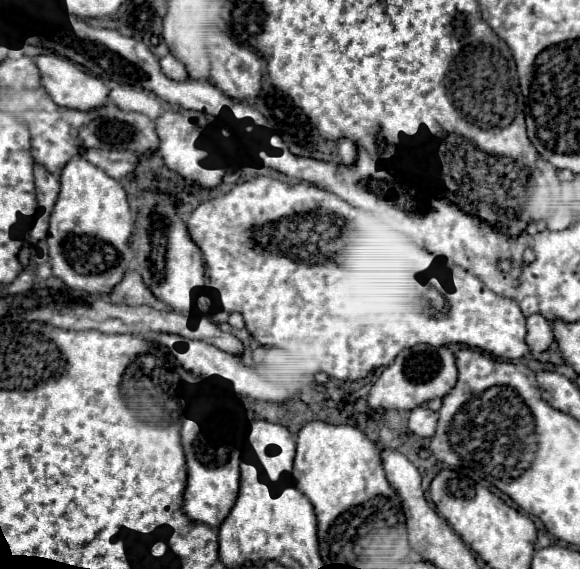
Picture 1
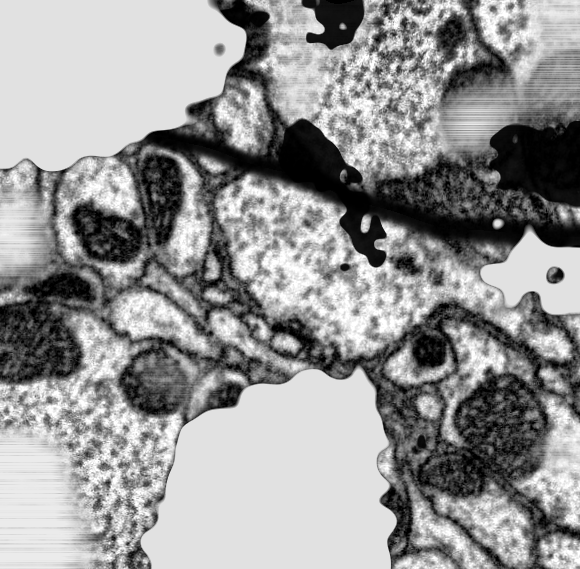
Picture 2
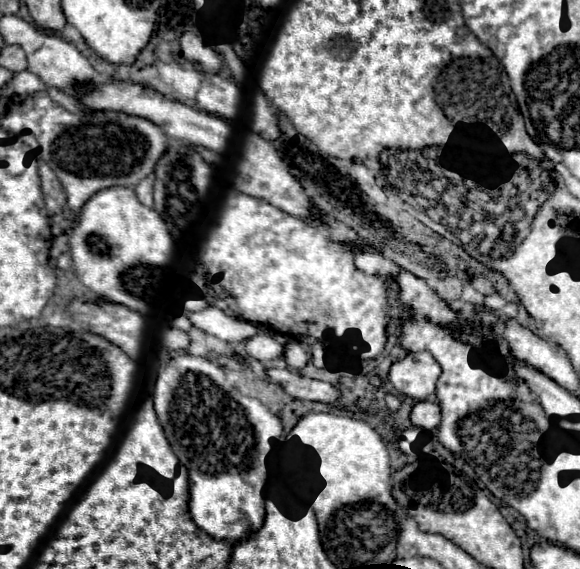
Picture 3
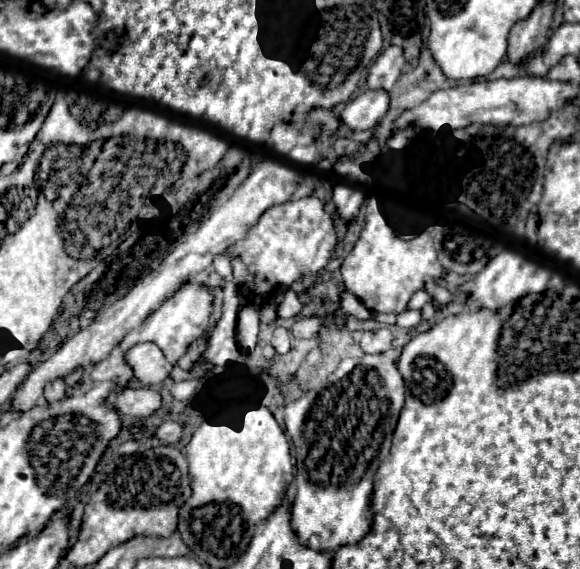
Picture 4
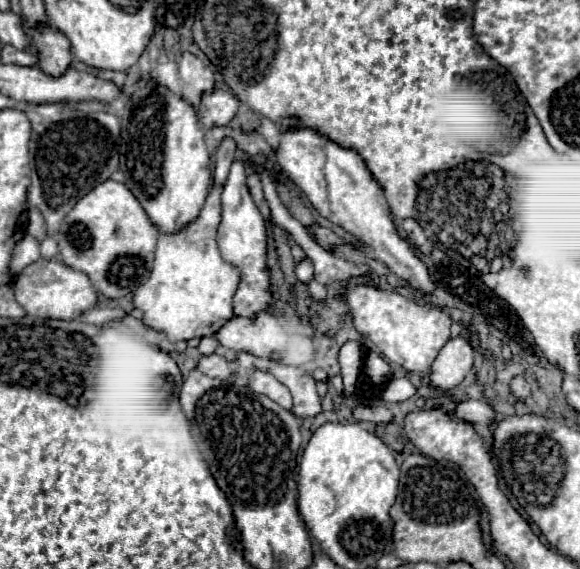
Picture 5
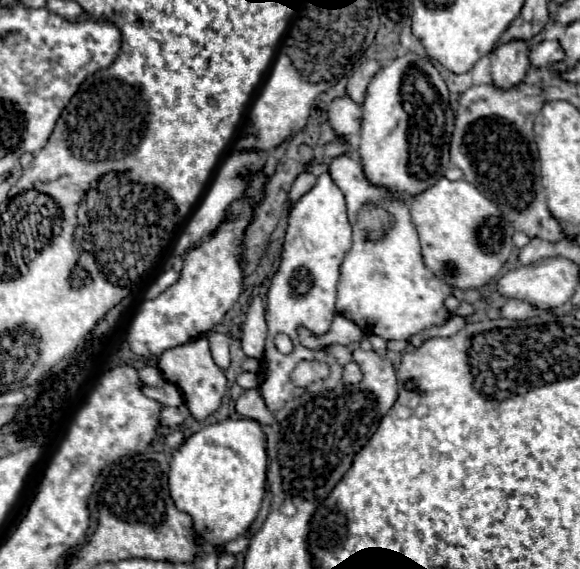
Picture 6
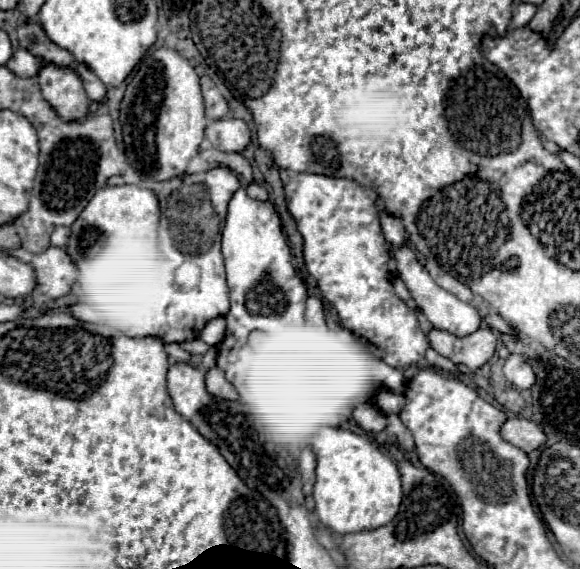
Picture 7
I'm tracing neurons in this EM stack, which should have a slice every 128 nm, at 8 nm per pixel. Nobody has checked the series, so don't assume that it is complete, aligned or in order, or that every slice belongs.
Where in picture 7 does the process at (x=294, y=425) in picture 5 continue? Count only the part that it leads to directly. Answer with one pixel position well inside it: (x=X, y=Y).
(x=266, y=457)

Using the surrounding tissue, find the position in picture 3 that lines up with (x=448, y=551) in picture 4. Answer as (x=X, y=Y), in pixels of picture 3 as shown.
(x=122, y=554)

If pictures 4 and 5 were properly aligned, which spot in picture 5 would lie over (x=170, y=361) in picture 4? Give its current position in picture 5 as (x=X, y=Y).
(x=415, y=376)

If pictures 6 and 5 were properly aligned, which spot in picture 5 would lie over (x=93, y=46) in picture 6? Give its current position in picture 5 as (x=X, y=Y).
(x=499, y=39)

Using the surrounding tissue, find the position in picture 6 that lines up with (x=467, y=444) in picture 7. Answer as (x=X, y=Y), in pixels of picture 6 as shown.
(x=91, y=432)

